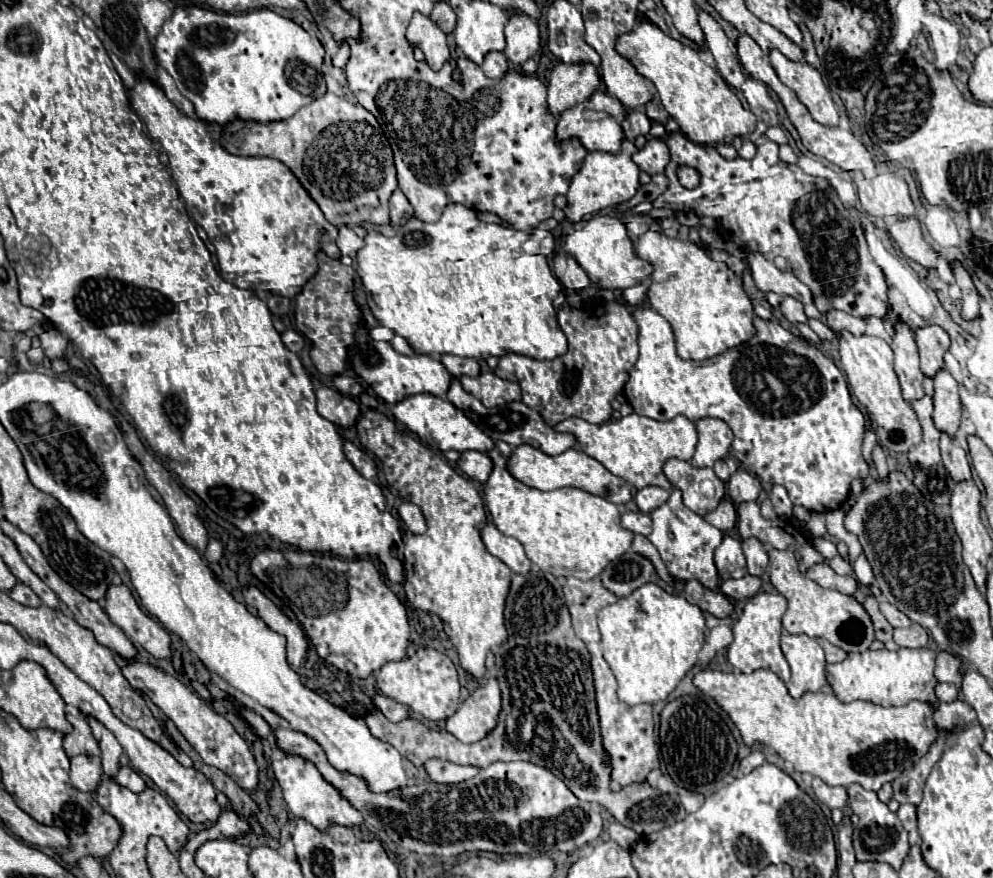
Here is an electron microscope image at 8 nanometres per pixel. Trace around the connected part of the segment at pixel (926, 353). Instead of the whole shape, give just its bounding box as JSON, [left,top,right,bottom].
[916,325,950,377]

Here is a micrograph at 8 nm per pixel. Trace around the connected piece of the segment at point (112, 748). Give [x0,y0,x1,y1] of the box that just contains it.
[88,717,124,779]

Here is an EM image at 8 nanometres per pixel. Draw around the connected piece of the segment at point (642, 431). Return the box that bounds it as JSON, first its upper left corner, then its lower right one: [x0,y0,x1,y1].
[554,413,698,491]

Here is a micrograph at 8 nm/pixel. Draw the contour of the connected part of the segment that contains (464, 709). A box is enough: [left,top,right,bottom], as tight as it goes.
[444,677,500,743]

